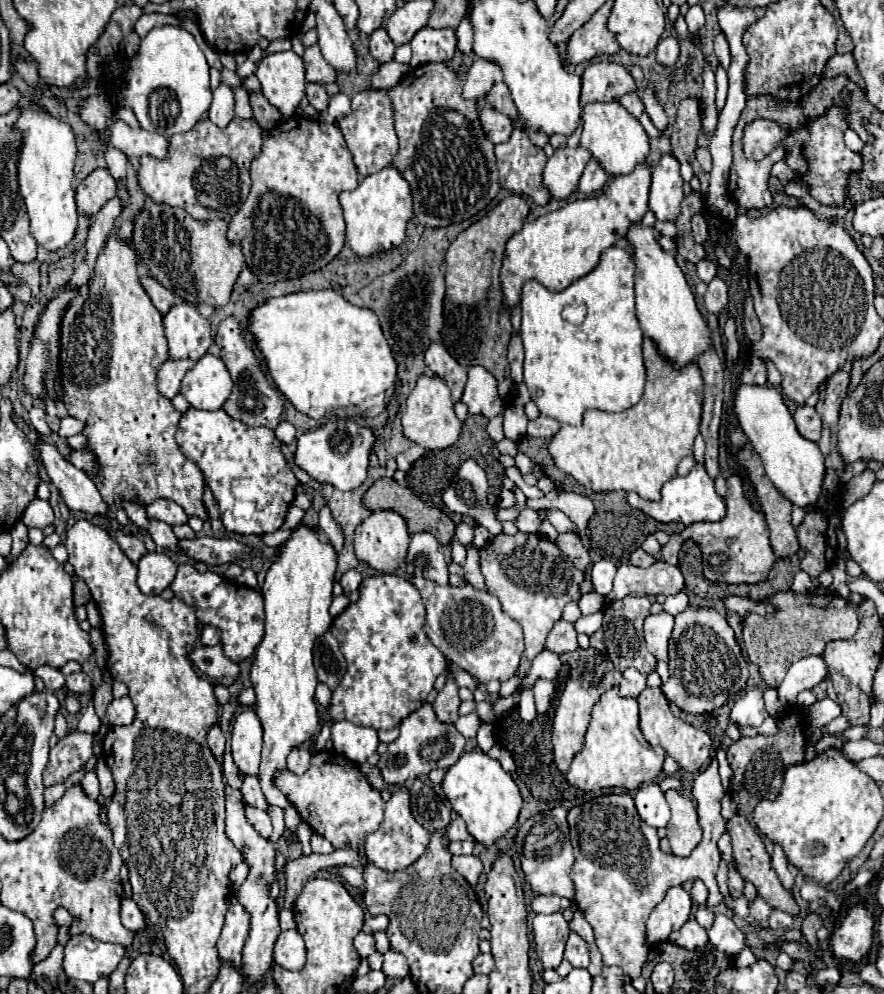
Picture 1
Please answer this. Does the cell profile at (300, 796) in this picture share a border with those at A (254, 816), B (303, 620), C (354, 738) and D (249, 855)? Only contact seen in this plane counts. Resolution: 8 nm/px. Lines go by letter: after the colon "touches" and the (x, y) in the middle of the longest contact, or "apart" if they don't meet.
A: apart
B: touches (281, 789)
C: touches (346, 757)
D: apart

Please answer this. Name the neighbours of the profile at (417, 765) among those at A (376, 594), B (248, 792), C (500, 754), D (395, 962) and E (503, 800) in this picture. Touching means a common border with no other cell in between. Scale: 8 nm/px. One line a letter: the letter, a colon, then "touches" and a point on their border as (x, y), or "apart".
A: touches (411, 713)
B: apart
C: apart
D: apart
E: touches (457, 760)

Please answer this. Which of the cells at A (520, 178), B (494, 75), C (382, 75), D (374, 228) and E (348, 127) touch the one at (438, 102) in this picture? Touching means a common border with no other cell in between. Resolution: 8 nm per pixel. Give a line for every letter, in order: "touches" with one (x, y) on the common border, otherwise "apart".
A: touches (496, 166)
B: touches (462, 90)
C: touches (399, 80)
D: touches (409, 188)
E: touches (393, 126)

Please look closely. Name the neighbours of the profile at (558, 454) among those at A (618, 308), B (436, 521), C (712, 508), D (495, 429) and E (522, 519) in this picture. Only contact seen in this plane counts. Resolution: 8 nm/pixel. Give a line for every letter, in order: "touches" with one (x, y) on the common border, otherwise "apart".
A: touches (624, 409)
B: apart
C: touches (660, 492)
D: apart
E: apart

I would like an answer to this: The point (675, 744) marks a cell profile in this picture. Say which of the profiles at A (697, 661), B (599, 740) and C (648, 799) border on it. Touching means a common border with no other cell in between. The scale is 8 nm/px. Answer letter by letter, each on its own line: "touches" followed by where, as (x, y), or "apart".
A: touches (666, 697)
B: touches (643, 734)
C: apart

